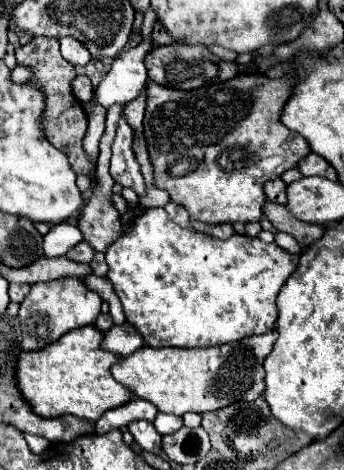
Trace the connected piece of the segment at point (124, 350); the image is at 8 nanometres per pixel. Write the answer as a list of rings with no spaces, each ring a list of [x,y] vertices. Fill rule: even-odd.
[[[128,322],[120,326],[112,326],[112,330],[108,330],[102,340],[102,348],[108,352],[116,352],[118,356],[130,356],[142,346],[144,346],[144,338]]]

